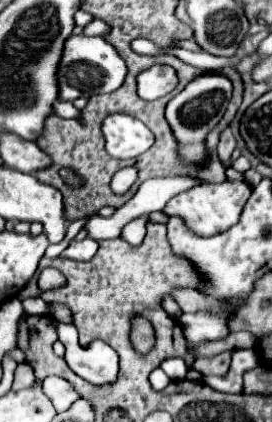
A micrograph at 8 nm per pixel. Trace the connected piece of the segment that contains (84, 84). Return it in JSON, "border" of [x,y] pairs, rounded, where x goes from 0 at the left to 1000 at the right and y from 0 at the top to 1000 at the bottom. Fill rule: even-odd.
{"border":[[[261,83],[232,107],[232,130],[210,168],[217,197],[217,235],[268,239],[283,230],[335,230],[342,220],[408,220],[445,206],[467,178],[460,145],[438,126],[379,92],[379,88],[320,88],[320,83]]]}

